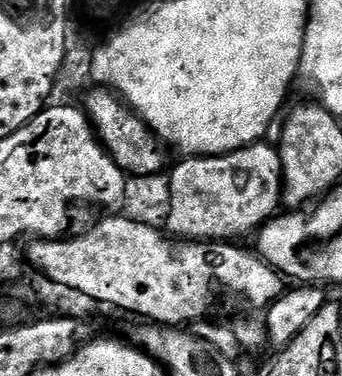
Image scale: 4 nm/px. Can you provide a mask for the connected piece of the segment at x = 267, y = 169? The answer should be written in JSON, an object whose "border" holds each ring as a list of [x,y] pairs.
{"border":[[[257,142],[237,152],[227,152],[225,156],[198,156],[181,161],[169,175],[170,198],[166,228],[173,237],[181,241],[231,241],[236,238],[232,236],[244,236],[252,231],[255,233],[281,211],[286,183],[284,163],[279,151],[273,145],[271,148],[268,142]]]}

